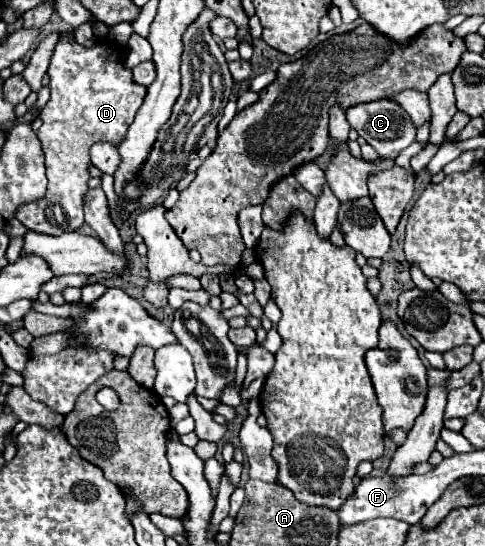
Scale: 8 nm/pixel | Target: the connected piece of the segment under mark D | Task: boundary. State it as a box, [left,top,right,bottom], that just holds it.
[16,40,146,234]

